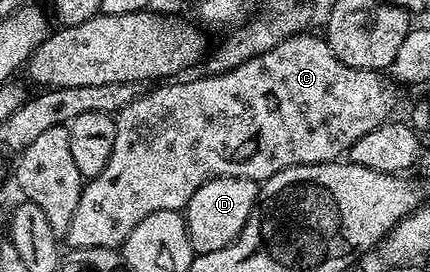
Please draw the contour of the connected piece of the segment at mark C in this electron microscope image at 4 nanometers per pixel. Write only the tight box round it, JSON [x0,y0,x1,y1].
[67,32,395,250]

